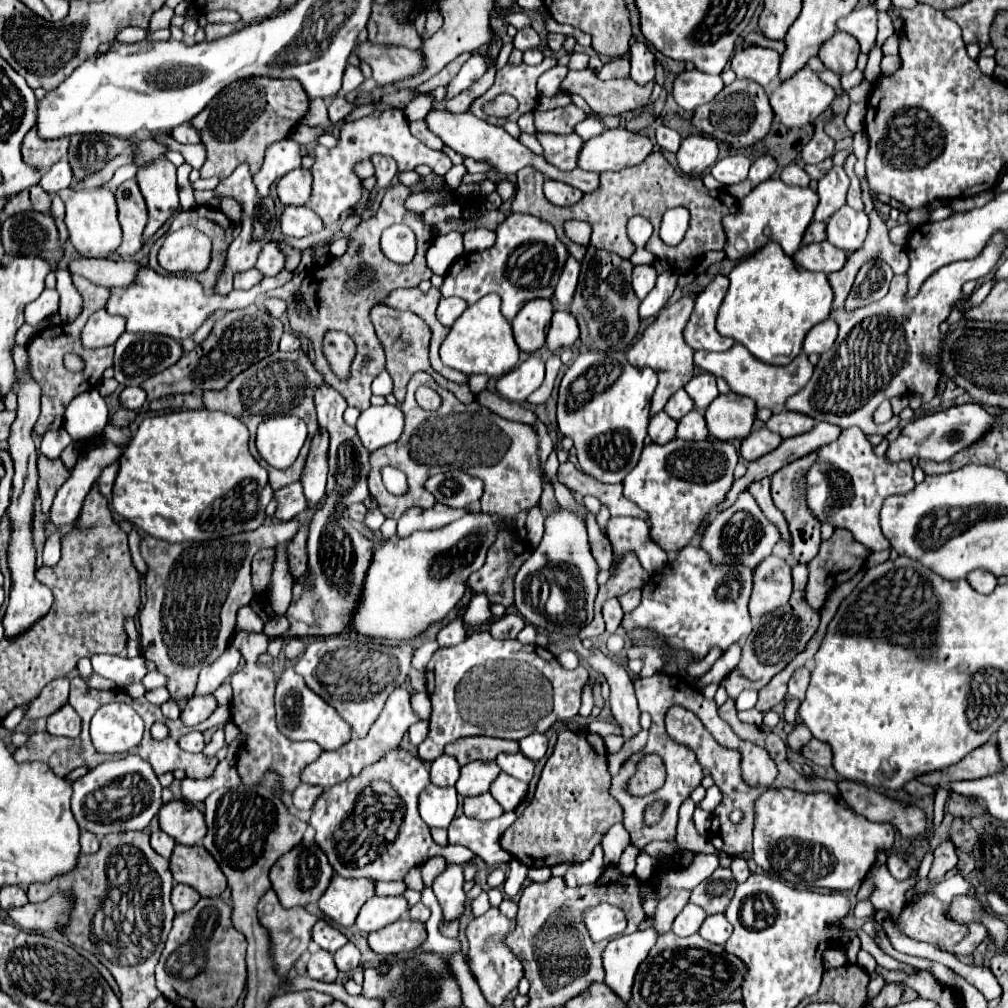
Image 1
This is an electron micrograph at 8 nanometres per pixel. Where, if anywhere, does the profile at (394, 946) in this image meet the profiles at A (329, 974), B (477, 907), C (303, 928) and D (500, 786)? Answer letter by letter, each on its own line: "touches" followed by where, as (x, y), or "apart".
A: apart
B: apart
C: apart
D: apart

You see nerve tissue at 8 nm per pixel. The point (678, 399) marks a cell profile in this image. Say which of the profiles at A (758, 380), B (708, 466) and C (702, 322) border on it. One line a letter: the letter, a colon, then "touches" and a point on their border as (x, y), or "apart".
A: apart
B: apart
C: apart

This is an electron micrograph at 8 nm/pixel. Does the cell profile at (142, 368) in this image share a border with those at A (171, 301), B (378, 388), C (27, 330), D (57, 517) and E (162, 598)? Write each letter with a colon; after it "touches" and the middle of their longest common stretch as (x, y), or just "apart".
A: touches (153, 333)
B: apart
C: apart
D: apart
E: apart

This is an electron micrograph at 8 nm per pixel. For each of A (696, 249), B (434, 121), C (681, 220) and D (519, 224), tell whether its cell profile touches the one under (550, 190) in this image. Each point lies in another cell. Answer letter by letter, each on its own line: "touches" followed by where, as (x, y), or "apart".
A: touches (556, 204)
B: touches (566, 183)
C: apart
D: apart

